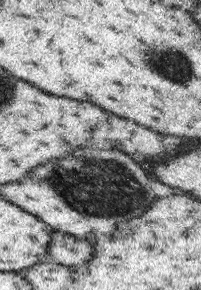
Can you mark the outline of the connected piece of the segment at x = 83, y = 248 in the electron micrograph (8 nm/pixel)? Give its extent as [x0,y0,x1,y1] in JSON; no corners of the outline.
[47,230,92,267]

